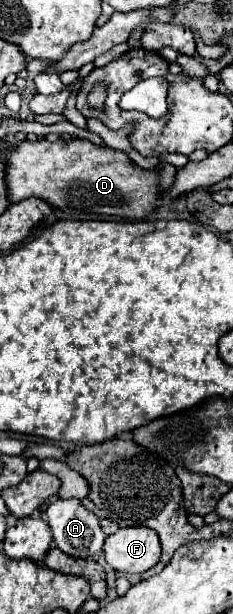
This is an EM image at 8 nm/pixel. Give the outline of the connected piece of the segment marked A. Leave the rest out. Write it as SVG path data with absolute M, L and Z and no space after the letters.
M58 499L56 503L50 503L46 509L46 519L54 535L54 545L74 559L92 559L98 557L104 545L106 535L100 529L100 519L92 515L78 499Z

